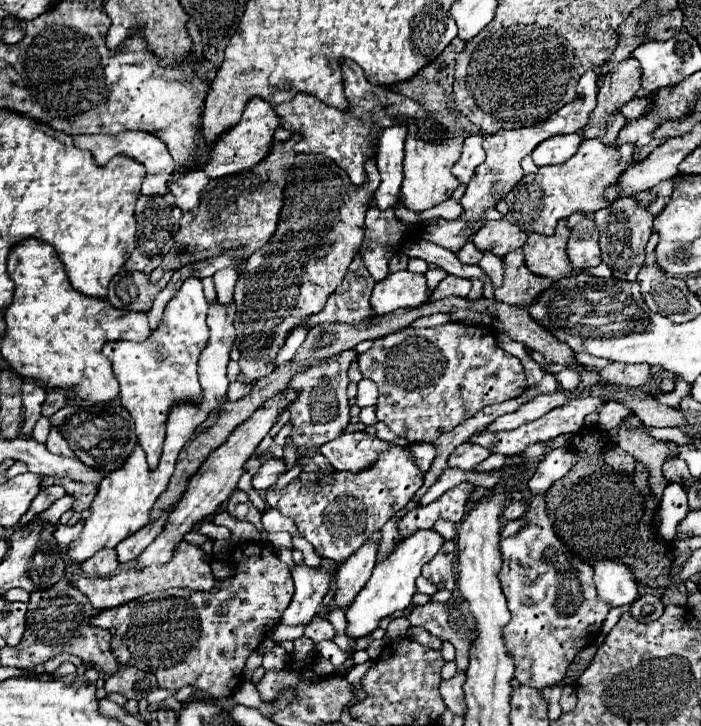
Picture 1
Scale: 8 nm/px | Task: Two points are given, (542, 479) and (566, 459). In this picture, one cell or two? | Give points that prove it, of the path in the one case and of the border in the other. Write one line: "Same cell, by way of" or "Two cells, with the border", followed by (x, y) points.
Same cell, by way of (555, 469)

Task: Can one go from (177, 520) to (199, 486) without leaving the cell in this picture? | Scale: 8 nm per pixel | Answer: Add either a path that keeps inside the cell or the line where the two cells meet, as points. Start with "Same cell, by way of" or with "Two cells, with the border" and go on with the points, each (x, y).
Same cell, by way of (190, 504)

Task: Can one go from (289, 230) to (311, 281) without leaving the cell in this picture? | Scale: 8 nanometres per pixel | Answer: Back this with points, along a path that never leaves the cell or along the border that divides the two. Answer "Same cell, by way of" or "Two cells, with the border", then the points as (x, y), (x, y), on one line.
Same cell, by way of (310, 251)

